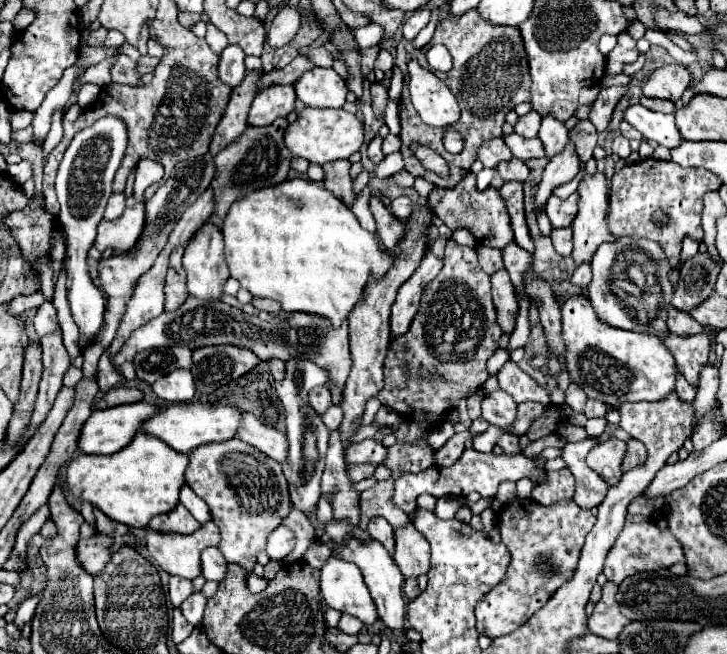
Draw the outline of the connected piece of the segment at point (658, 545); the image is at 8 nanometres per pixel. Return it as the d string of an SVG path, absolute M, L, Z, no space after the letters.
M627 515L621 535L617 537L615 545L607 555L603 573L607 581L613 581L615 585L619 585L627 575L633 575L637 571L657 571L659 567L671 567L673 563L683 563L683 561L685 561L685 553L677 543L677 539L669 533L669 529L659 531L651 517Z

